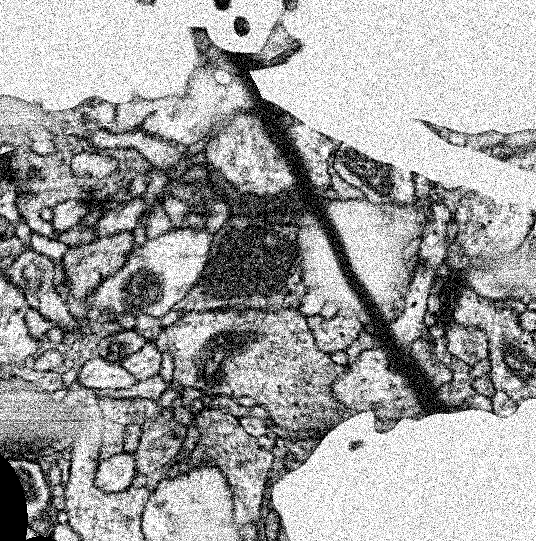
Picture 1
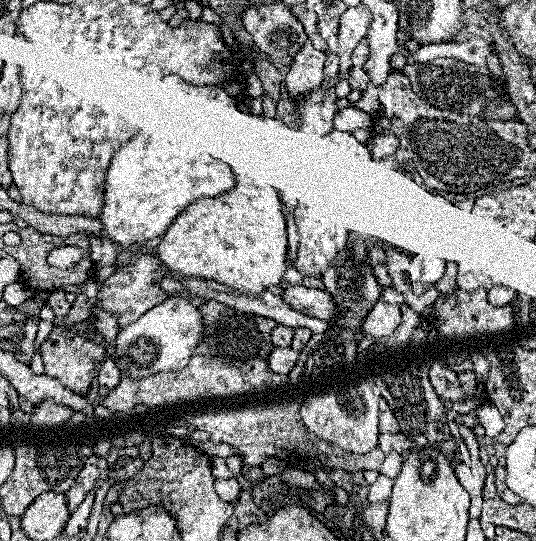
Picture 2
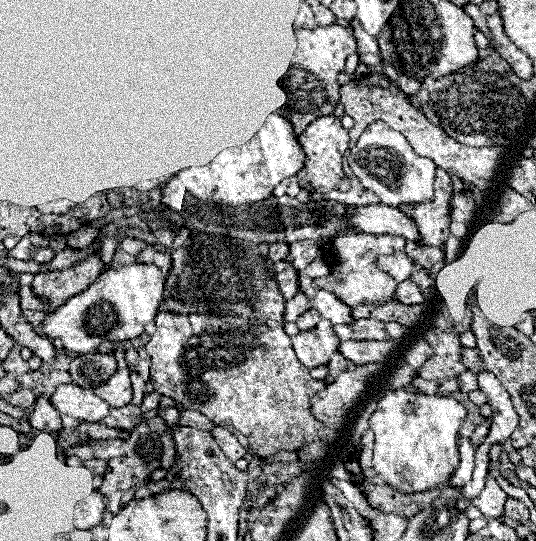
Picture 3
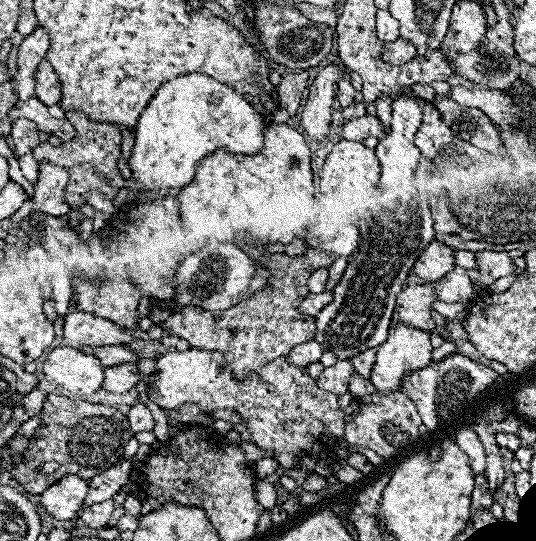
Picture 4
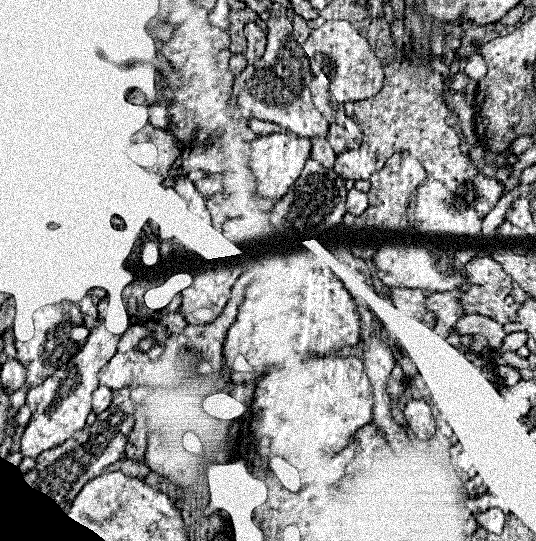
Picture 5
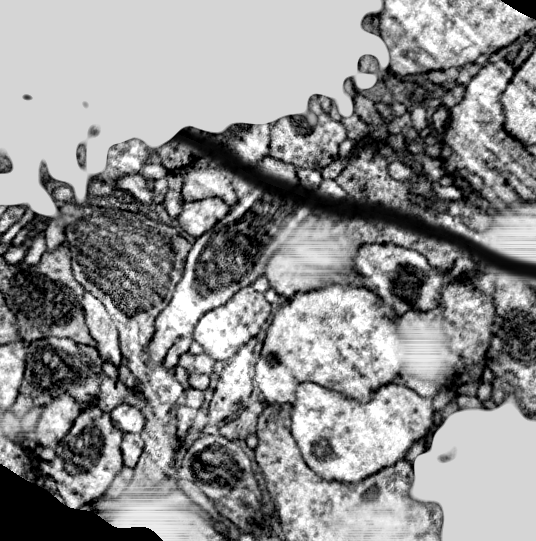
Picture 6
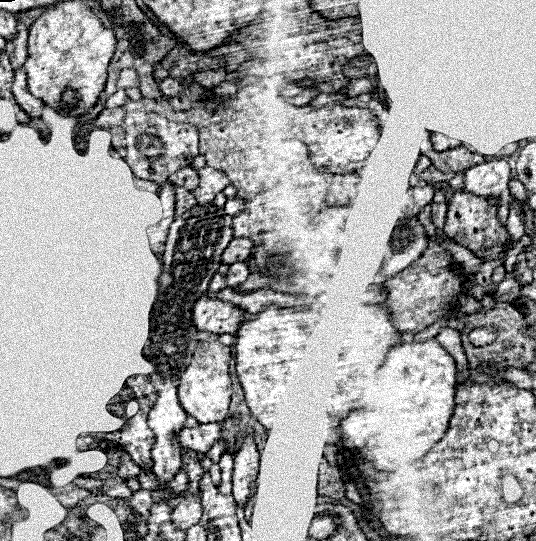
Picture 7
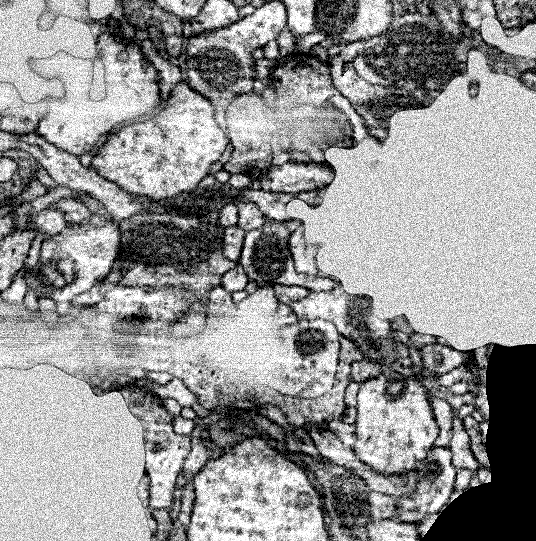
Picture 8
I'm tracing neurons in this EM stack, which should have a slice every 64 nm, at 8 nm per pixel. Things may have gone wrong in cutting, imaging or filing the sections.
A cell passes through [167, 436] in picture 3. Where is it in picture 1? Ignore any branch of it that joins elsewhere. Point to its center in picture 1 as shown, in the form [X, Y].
[193, 438]

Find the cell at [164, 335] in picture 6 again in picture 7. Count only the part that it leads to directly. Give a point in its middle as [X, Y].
[166, 336]

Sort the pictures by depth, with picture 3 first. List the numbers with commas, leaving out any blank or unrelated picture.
3, 1, 8, 5, 2, 7, 4, 6

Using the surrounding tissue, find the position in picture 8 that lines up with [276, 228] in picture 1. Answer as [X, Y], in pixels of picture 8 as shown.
[176, 224]

